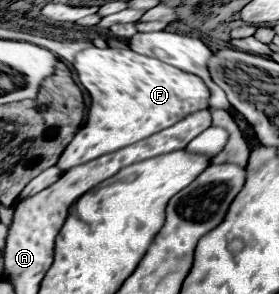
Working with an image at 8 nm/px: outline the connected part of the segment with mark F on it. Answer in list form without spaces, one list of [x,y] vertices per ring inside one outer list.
[[[84,49],[76,55],[74,69],[80,83],[88,89],[92,103],[84,127],[78,129],[56,163],[56,167],[62,171],[68,171],[78,163],[96,159],[102,153],[142,141],[178,123],[194,111],[208,109],[210,91],[200,77],[180,71],[154,57],[134,53],[130,49]]]

